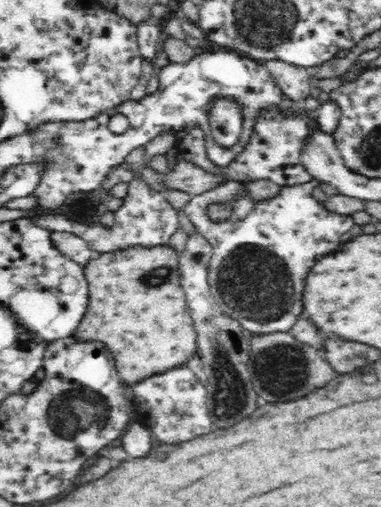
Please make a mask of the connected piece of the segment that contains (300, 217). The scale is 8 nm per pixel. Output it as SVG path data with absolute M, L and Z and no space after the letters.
M232 179L218 188L193 195L184 208L196 230L210 241L213 248L207 266L211 294L221 309L241 322L250 335L291 331L296 324L296 316L302 312L300 296L308 274L306 268L310 268L324 254L338 250L340 238L354 226L351 216L333 215L313 197L312 191L317 184L317 181L312 180L306 184L283 186L272 198L257 199L250 194L246 182Z

